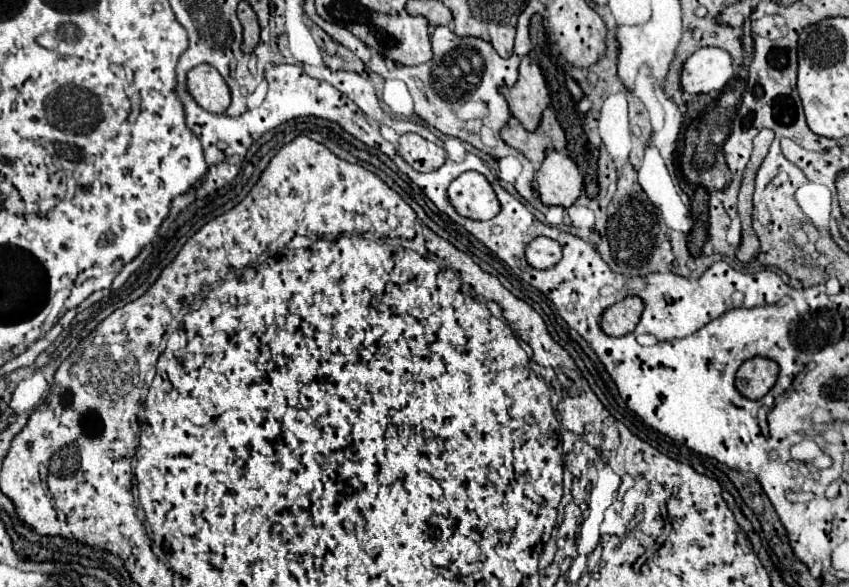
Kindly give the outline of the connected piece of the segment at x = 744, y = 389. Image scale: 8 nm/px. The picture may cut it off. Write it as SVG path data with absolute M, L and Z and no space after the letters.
M753 357L739 367L735 375L735 387L747 399L761 399L775 385L777 373L779 365L775 361L765 357Z

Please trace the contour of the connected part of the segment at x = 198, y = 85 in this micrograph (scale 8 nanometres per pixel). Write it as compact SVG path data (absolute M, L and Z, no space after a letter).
M197 65L187 73L187 91L209 113L223 113L231 103L225 79L211 65Z

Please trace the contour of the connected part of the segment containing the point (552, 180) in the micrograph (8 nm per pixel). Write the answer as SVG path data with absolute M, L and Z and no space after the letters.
M549 151L539 171L535 173L539 183L539 199L545 205L559 205L569 209L583 191L583 177L577 165L561 151Z

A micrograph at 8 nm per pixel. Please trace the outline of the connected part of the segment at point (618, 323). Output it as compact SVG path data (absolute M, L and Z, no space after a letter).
M625 297L623 301L611 305L601 315L601 329L611 337L621 337L633 333L643 313L643 301L639 297Z

